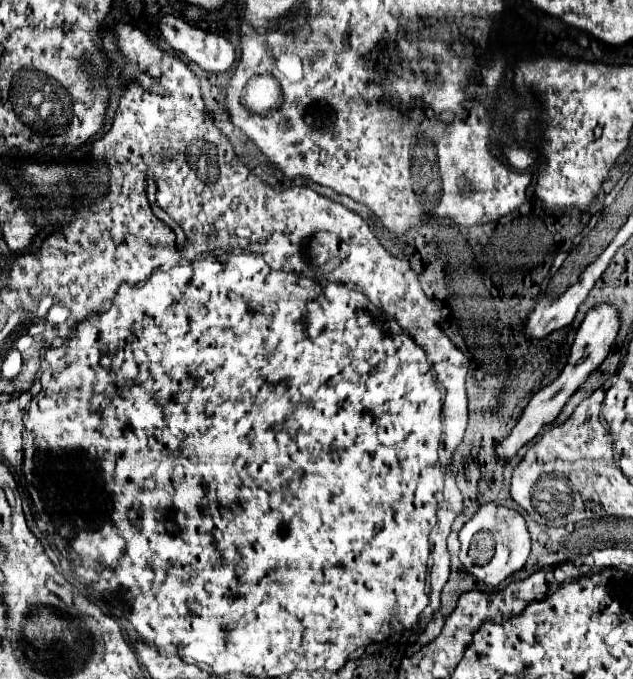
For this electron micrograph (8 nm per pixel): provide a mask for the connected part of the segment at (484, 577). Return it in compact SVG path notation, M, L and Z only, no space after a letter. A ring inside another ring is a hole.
M487 503L479 507L473 519L469 519L459 531L459 543L461 543L459 559L463 567L477 581L489 587L499 587L499 583L503 583L507 577L521 571L531 549L531 537L523 517L517 511L497 503Z

